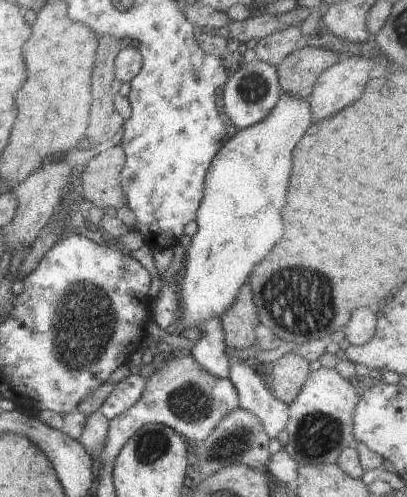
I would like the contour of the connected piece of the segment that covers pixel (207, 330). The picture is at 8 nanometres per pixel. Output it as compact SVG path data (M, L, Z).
M210 317L199 324L202 332L194 343L191 355L206 372L219 379L229 378L229 358L224 349L227 347L225 336L218 317Z

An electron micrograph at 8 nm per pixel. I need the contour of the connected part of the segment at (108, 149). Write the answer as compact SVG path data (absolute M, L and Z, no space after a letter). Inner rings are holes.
M114 144L97 149L96 152L97 155L85 166L80 194L84 199L91 200L94 206L115 212L127 204L127 196L121 187L121 172L125 165L125 154L121 145L115 146Z

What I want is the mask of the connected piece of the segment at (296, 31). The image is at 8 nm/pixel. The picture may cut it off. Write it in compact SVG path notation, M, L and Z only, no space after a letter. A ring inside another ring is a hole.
M300 25L280 31L276 36L270 35L257 42L254 48L258 60L270 63L277 67L290 53L292 53L298 40L302 36Z

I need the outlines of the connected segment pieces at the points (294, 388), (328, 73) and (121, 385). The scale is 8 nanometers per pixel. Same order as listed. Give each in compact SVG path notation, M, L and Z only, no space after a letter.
M294 353L277 359L271 373L275 397L284 404L290 404L306 384L310 373L309 362Z
M342 55L336 64L329 66L316 81L313 93L309 96L308 100L311 104L311 111L316 120L322 120L326 116L332 116L334 112L350 106L352 102L356 102L362 92L366 82L370 80L370 72L374 68L375 59L365 58L363 55Z
M134 372L124 380L114 384L114 390L104 400L99 411L108 420L113 419L140 400L144 386L146 386L146 378Z

